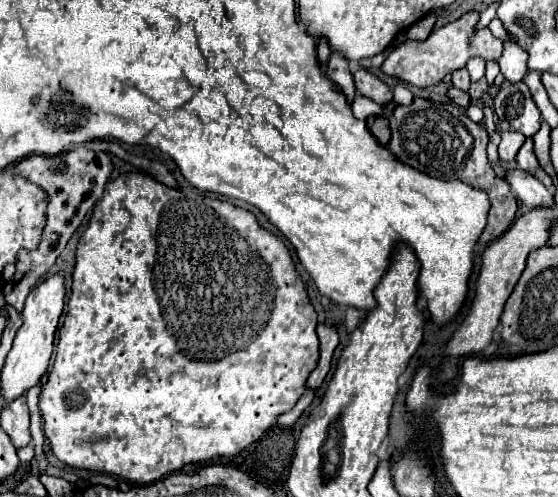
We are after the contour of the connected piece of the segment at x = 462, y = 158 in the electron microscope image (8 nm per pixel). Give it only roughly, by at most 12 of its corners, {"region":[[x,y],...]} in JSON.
{"region":[[414,99],[392,113],[404,165],[488,193],[488,245],[518,201],[486,157],[488,131],[454,103]]}

